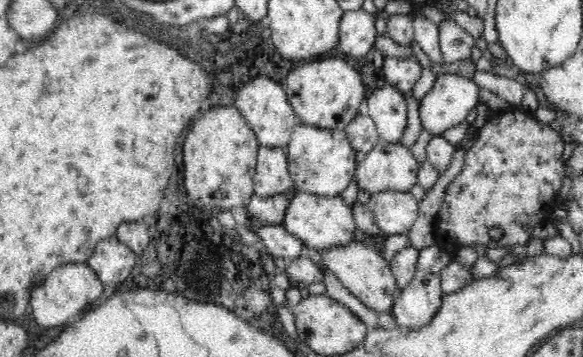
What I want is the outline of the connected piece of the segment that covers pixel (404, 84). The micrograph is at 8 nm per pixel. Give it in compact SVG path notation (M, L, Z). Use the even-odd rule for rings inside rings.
M413 55L410 58L388 57L384 59L382 73L388 85L405 94L417 84L422 67Z

